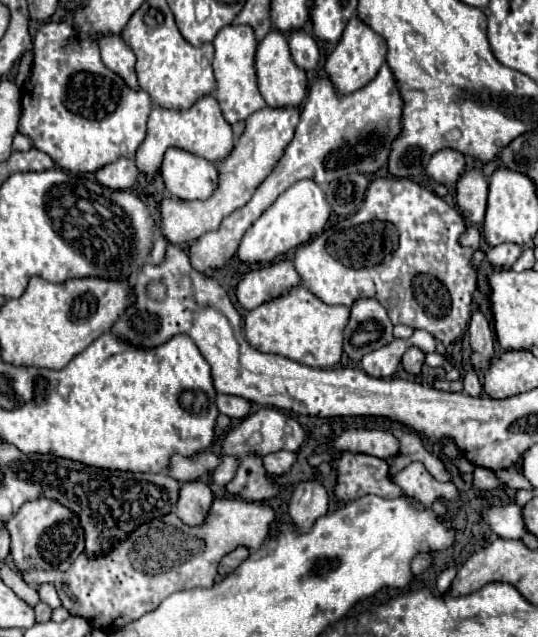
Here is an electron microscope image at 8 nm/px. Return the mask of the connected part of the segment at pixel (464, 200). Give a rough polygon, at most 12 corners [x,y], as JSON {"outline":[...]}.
{"outline":[[469,169],[455,189],[457,205],[471,225],[487,211],[487,179]]}

